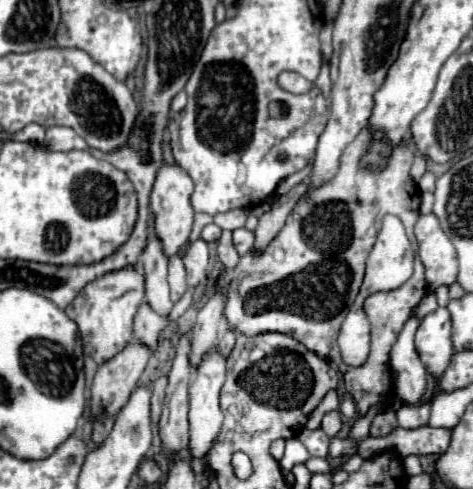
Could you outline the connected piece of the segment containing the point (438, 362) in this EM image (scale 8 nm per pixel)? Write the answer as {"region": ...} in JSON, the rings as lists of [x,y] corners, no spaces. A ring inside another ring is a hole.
{"region":[[[437,308],[421,320],[421,328],[417,328],[415,336],[417,354],[421,356],[427,372],[439,382],[449,360],[453,356],[451,344],[451,316],[447,308]]]}

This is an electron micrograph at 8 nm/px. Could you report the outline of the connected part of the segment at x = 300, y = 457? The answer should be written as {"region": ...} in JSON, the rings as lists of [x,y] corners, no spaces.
{"region":[[[289,438],[285,440],[285,456],[281,460],[281,466],[285,470],[291,470],[295,464],[301,464],[301,462],[307,462],[311,456],[309,456],[309,450],[301,444],[301,440],[297,438]]]}

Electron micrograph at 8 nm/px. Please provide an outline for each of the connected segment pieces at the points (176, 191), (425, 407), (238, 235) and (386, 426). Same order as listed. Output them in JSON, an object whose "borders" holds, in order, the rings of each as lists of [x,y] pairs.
{"borders":[[[[163,164],[157,172],[157,180],[151,192],[151,214],[153,214],[153,236],[161,240],[165,248],[165,256],[173,256],[181,250],[181,246],[187,242],[191,226],[193,226],[193,208],[189,204],[193,192],[193,180],[189,174],[179,166]]],[[[424,402],[417,406],[409,406],[409,408],[401,408],[397,410],[397,422],[401,428],[419,428],[419,426],[427,426],[429,422],[429,412],[431,412],[432,402]]],[[[247,228],[233,230],[233,246],[237,248],[239,256],[245,256],[253,248],[253,240],[255,240],[255,234],[249,232]]],[[[387,410],[387,412],[381,412],[381,414],[377,414],[377,416],[373,418],[369,434],[375,436],[375,438],[377,438],[377,436],[387,436],[393,428],[395,428],[395,414],[393,414],[391,410]]]]}

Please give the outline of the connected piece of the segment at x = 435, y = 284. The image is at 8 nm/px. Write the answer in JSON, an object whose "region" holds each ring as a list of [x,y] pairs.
{"region":[[[433,214],[419,216],[415,224],[415,238],[419,244],[419,258],[425,266],[425,282],[429,284],[429,292],[435,292],[439,286],[451,286],[457,280],[457,256],[451,240],[441,232],[439,220]]]}

